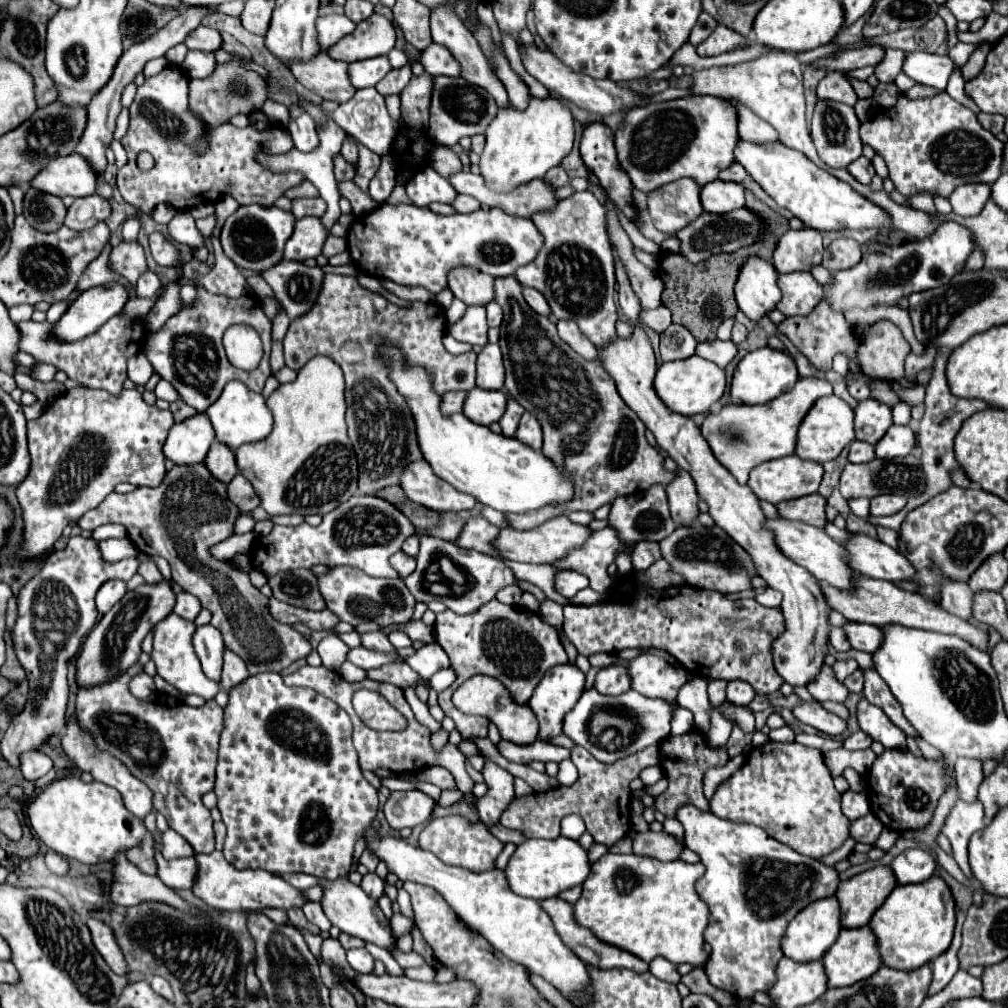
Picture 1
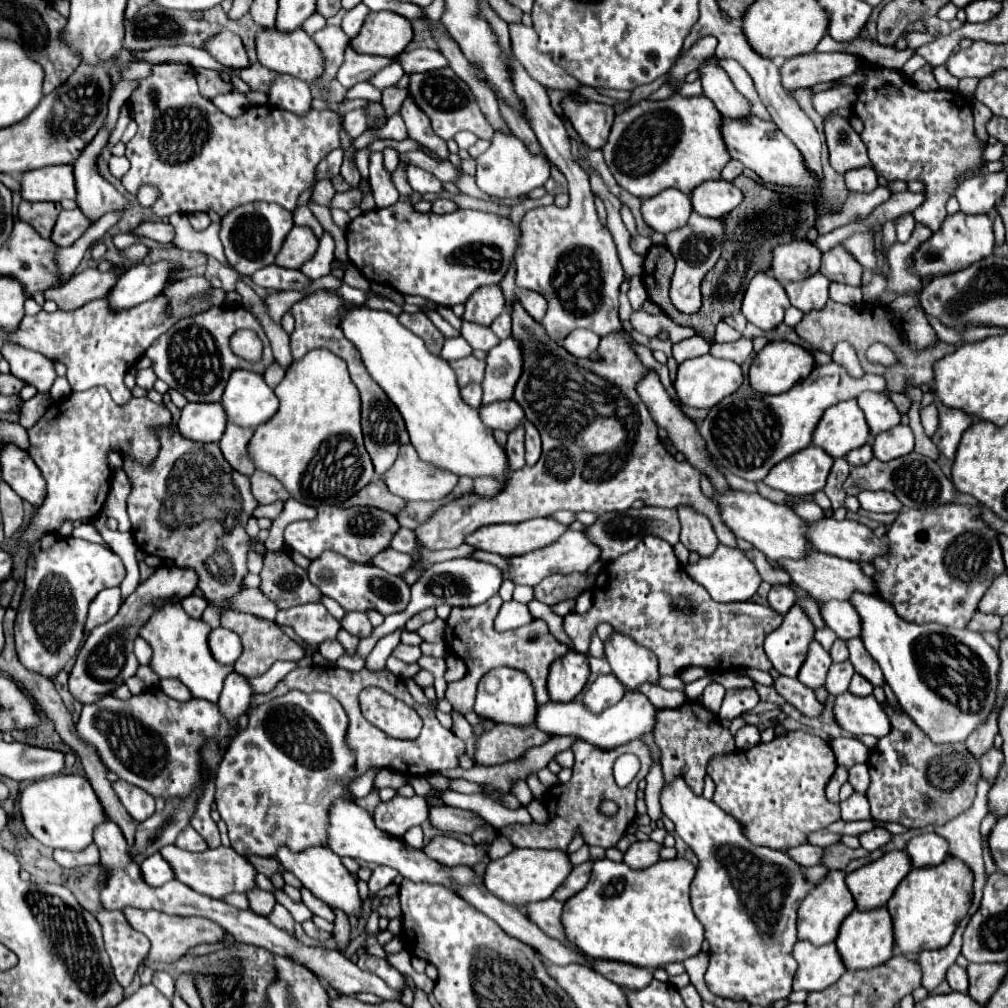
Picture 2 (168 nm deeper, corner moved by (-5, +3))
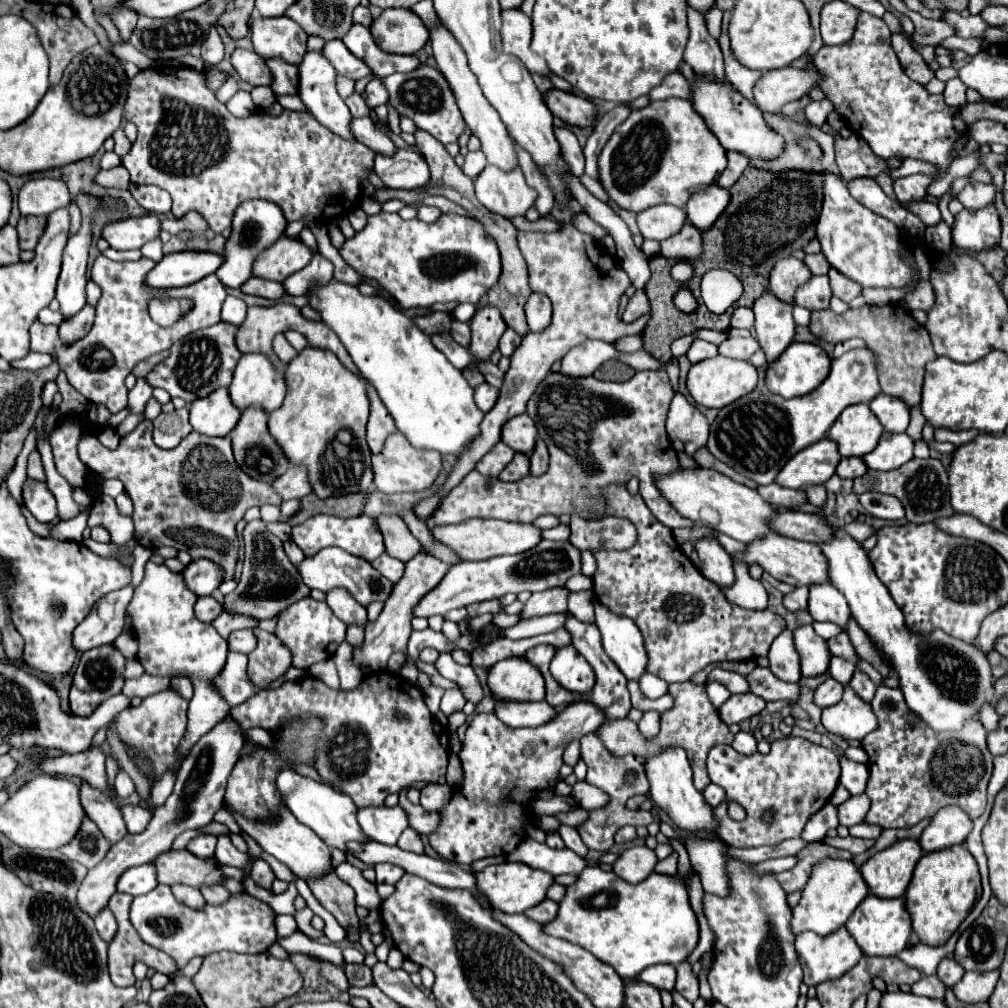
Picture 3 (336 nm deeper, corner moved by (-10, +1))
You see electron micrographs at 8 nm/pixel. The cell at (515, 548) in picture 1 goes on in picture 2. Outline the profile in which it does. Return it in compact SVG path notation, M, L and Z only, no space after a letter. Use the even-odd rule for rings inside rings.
M551 517L531 519L515 525L501 523L477 529L475 533L467 535L465 543L503 557L515 557L555 543L567 529L567 525Z

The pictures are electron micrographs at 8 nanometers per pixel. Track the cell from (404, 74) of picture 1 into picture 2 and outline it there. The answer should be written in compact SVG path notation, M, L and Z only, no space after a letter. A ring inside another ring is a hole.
M391 85L391 87L383 89L383 105L385 105L385 111L387 111L389 117L399 111L401 103L405 101L405 97L407 97L407 89L405 87Z

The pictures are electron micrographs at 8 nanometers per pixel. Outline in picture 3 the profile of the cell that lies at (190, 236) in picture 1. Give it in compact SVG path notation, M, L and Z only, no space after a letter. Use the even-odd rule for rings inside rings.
M142 215L142 217L128 217L116 223L108 223L102 229L102 237L108 241L110 247L118 251L140 249L150 239L160 235L160 219L156 215Z

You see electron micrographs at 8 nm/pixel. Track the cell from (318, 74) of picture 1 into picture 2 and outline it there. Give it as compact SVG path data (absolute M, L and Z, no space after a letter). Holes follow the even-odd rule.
M273 27L257 33L257 57L259 57L259 63L265 65L267 69L299 77L301 81L307 81L307 83L317 81L323 75L323 65L325 65L323 53L303 29L297 29L295 33L281 33Z

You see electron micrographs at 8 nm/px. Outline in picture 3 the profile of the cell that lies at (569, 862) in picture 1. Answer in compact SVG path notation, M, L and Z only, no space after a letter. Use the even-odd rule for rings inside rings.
M506 861L506 863L500 863L500 865L490 865L484 871L476 873L476 891L486 899L490 909L504 911L506 915L524 913L526 909L544 901L546 891L552 883L554 883L552 875L548 875L546 871L530 869L524 863L508 863Z

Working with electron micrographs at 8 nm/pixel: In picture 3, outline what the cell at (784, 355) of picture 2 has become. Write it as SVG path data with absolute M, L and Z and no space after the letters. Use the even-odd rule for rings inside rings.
M790 343L788 349L776 359L772 365L768 365L766 371L766 385L772 393L780 397L802 397L812 393L830 373L830 357L826 351L814 343Z

